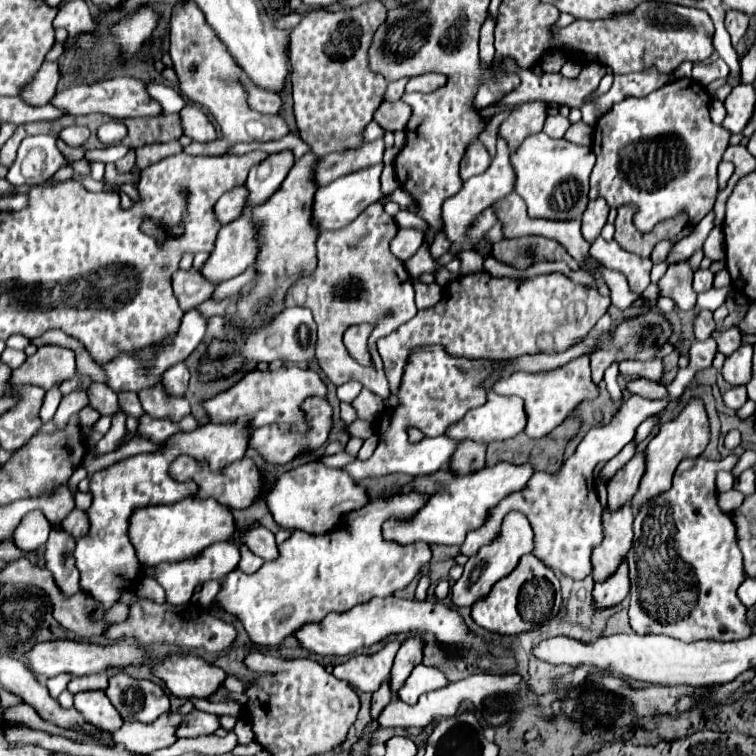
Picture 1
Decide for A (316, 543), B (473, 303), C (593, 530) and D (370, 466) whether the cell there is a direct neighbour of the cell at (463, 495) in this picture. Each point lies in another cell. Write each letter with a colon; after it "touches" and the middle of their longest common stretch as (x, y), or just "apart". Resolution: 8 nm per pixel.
A: touches (406, 520)
B: apart
C: touches (495, 506)
D: touches (428, 474)

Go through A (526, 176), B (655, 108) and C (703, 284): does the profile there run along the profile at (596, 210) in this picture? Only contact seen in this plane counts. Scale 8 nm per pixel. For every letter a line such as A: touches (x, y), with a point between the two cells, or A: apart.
A: touches (584, 209)
B: touches (602, 198)
C: apart

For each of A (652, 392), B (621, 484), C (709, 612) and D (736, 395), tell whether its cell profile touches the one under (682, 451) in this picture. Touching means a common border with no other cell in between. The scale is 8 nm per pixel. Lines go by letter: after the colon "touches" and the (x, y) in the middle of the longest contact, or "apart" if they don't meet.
A: apart
B: touches (641, 477)
C: touches (670, 485)
D: apart

